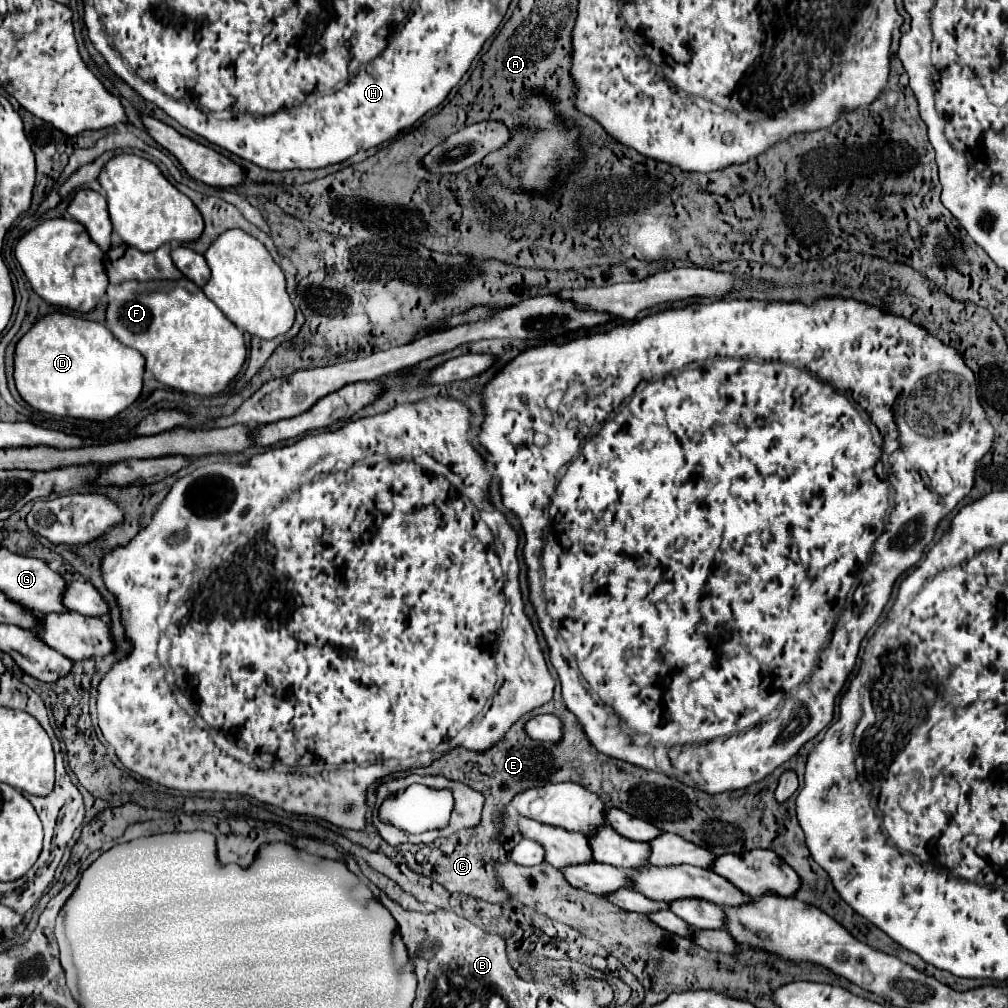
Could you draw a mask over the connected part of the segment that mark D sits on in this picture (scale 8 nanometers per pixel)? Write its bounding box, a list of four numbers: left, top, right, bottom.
[14,311,144,419]

